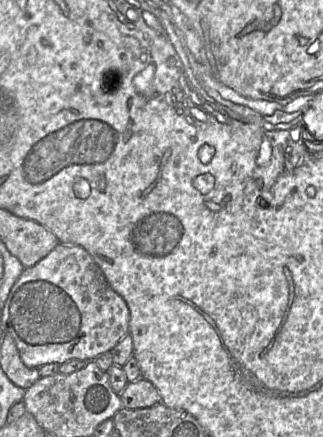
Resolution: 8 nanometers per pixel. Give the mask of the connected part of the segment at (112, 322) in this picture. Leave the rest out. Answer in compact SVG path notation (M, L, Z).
M58 243L47 256L35 265L24 269L20 277L12 286L8 298L2 307L1 322L4 333L12 336L23 363L29 368L39 368L48 363L63 364L70 359L94 361L98 355L110 351L129 333L129 309L125 300L110 287L103 272L88 252L76 245Z

